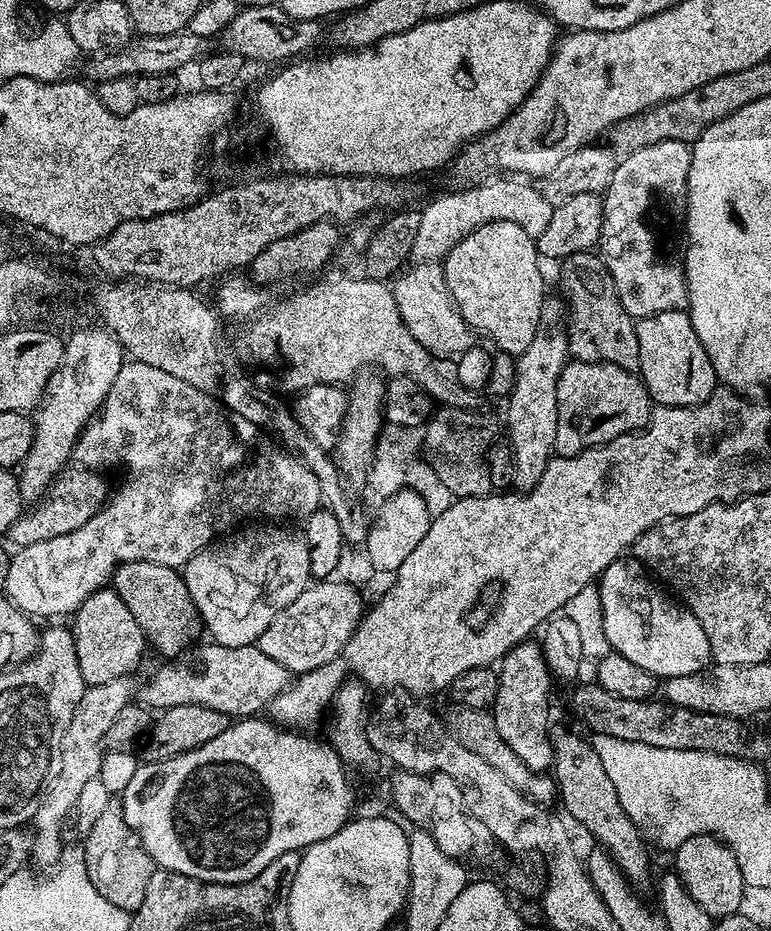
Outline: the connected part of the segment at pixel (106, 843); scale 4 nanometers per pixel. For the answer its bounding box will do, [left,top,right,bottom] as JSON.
[82,798,156,914]

